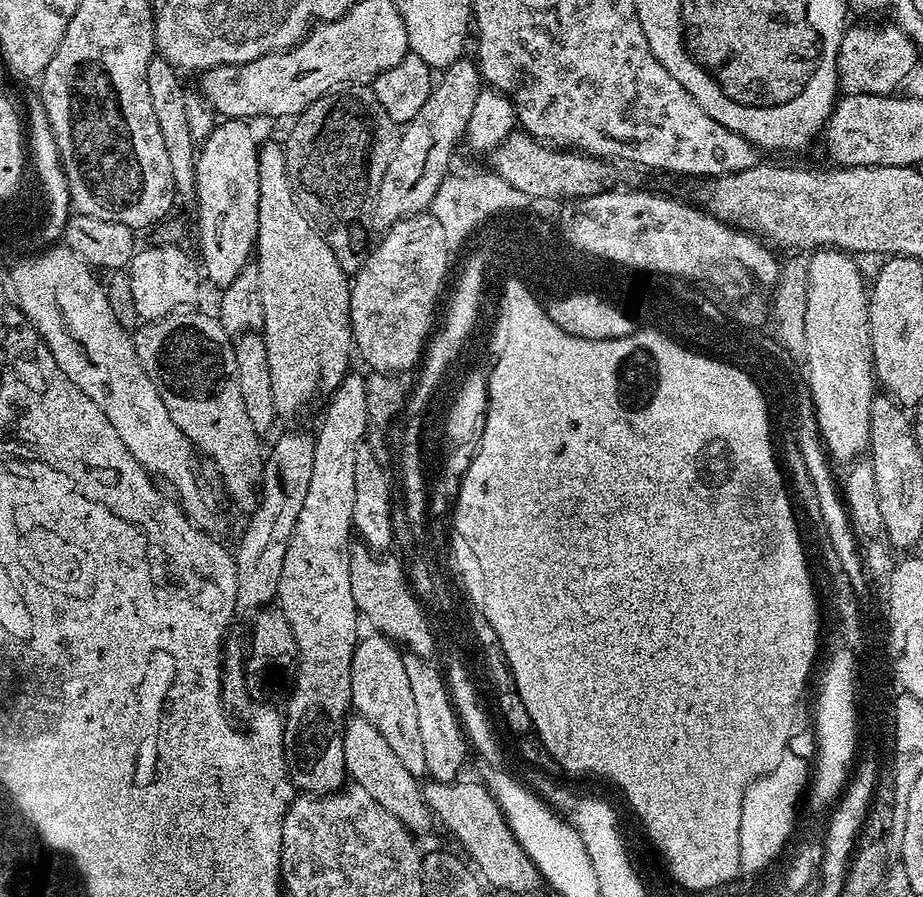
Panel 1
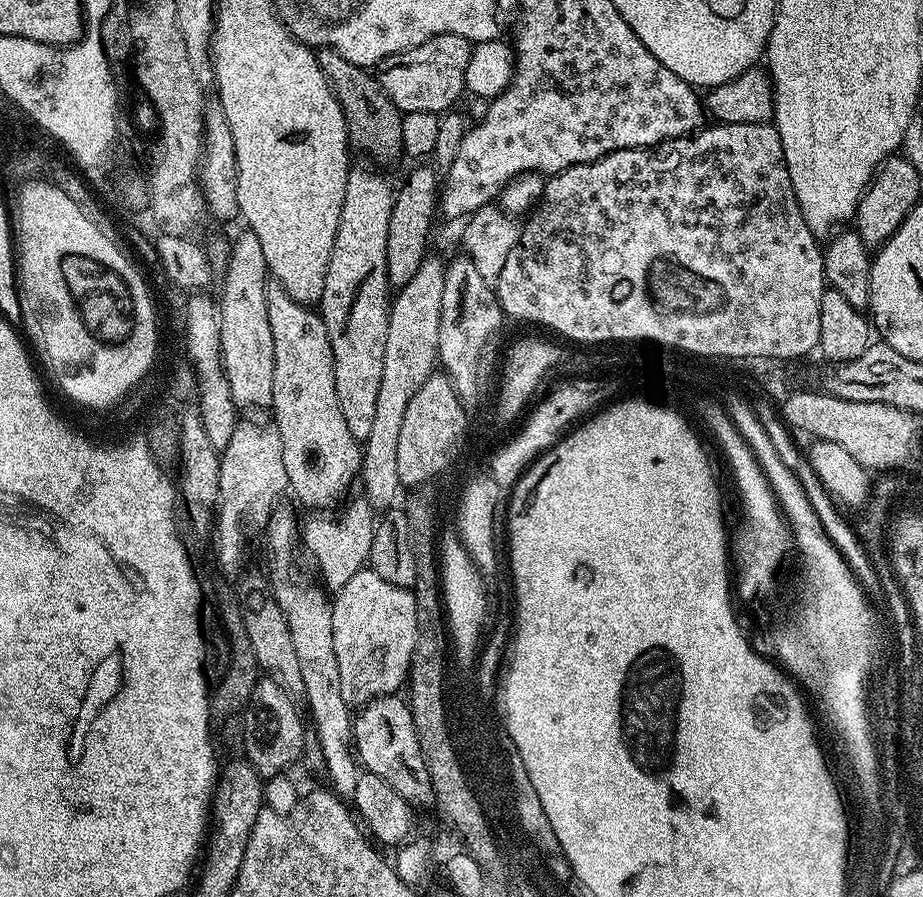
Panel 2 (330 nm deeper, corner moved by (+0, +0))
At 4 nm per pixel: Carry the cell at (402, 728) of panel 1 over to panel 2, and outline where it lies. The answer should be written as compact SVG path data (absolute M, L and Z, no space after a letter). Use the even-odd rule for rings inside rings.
M368 566L361 568L358 574L354 574L354 578L350 578L350 582L346 582L346 586L342 586L331 601L332 605L332 629L334 630L334 654L338 658L338 675L342 681L342 698L346 698L349 708L359 710L365 704L371 704L372 701L379 696L391 696L399 693L400 678L406 676L408 669L408 653L410 653L413 644L413 635L415 635L415 617L413 611L416 609L416 598L411 587L403 588L402 586L391 585L385 579L380 578L378 574L372 572Z

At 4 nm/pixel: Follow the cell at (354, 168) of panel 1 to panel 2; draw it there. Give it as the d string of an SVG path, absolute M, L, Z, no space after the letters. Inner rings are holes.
M321 48L316 52L316 60L322 66L332 93L344 111L348 123L348 139L353 149L361 148L369 152L376 160L401 159L402 146L402 113L390 102L390 98L382 90L379 79L369 69L354 66L354 62L346 62L342 54L333 48Z

